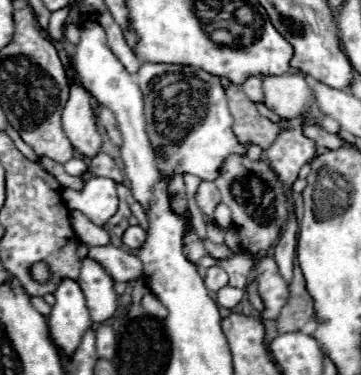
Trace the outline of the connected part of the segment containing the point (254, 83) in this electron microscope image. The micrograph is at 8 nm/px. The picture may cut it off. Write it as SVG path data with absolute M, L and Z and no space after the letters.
M248 77L242 83L242 89L248 95L248 99L252 99L254 103L256 101L262 101L262 79L260 77Z

